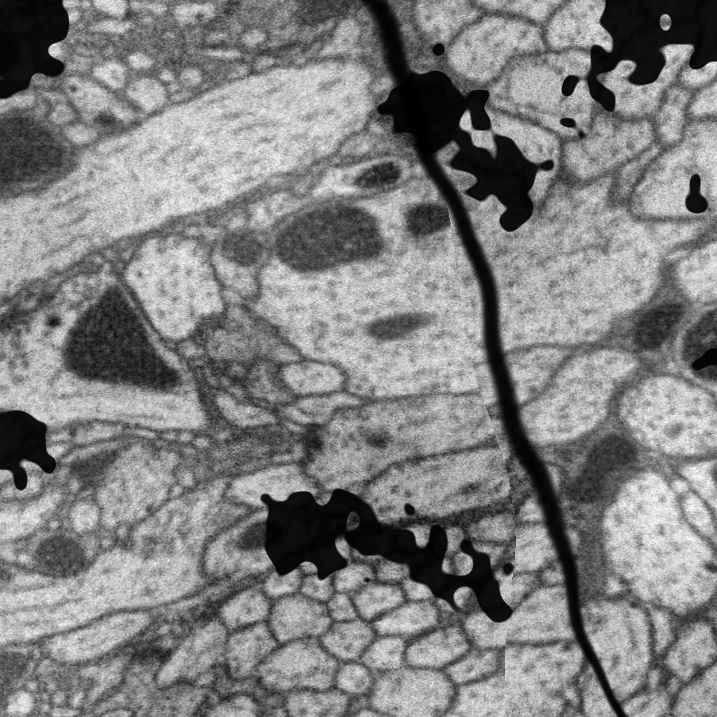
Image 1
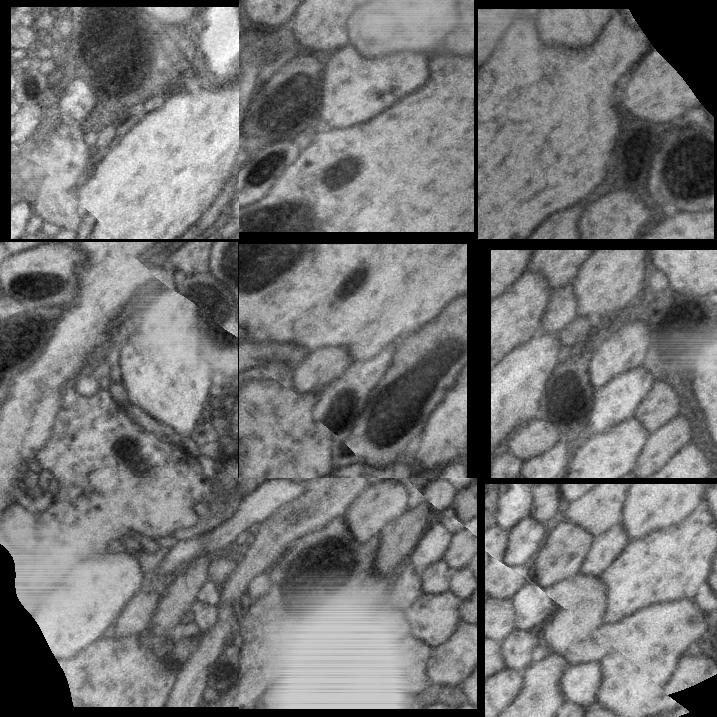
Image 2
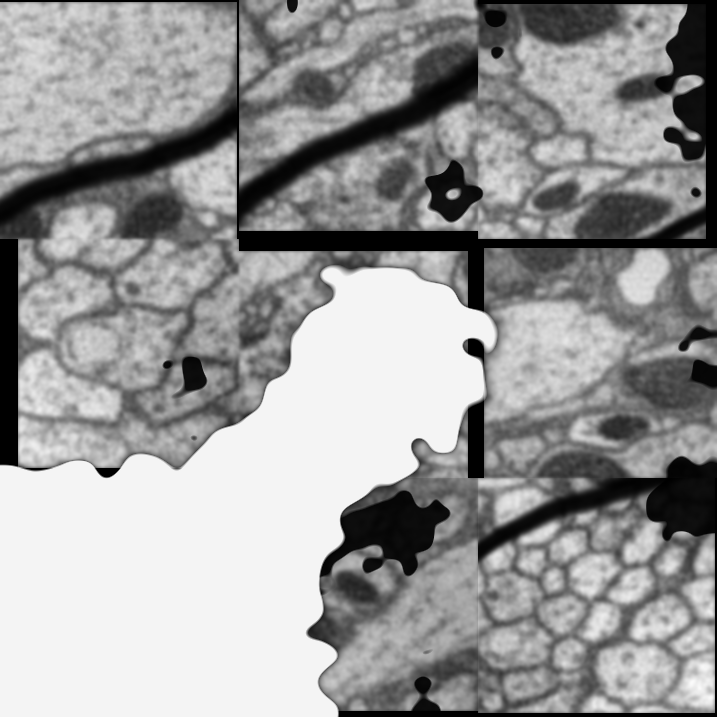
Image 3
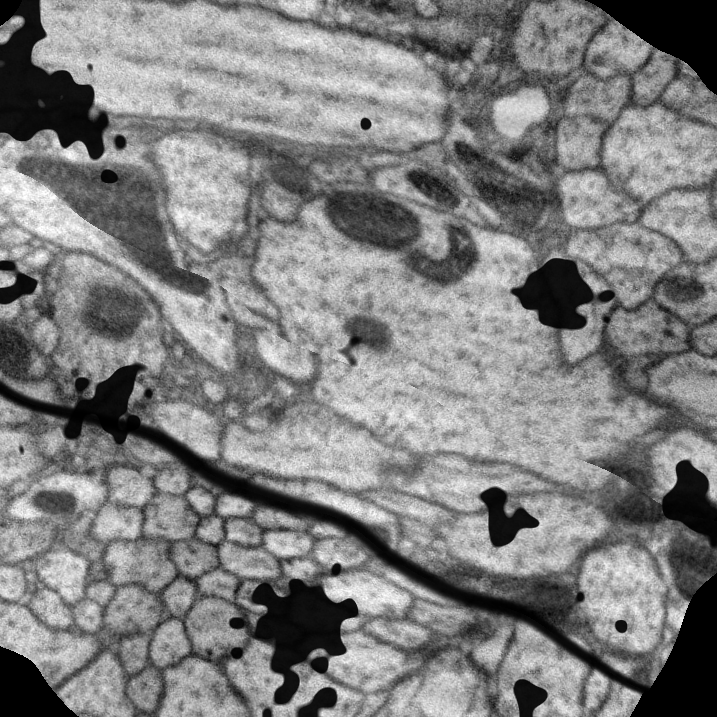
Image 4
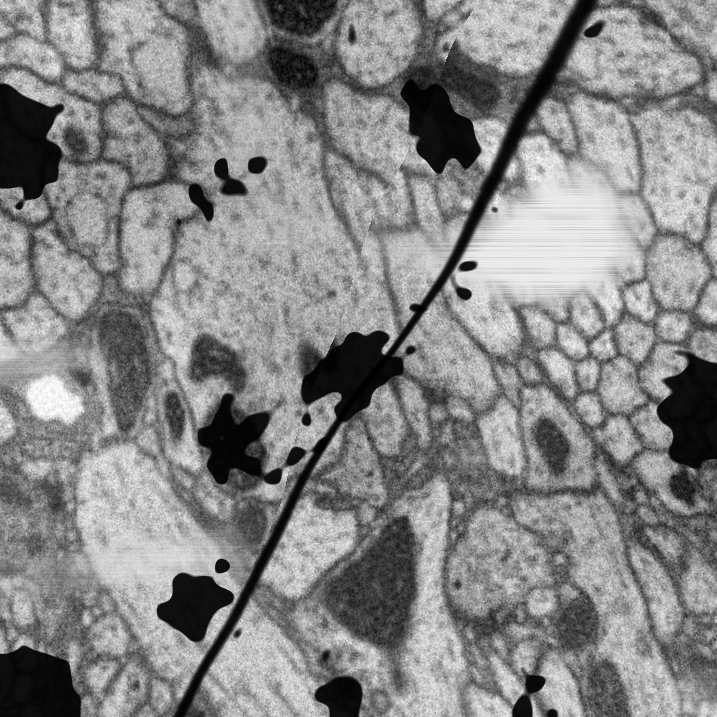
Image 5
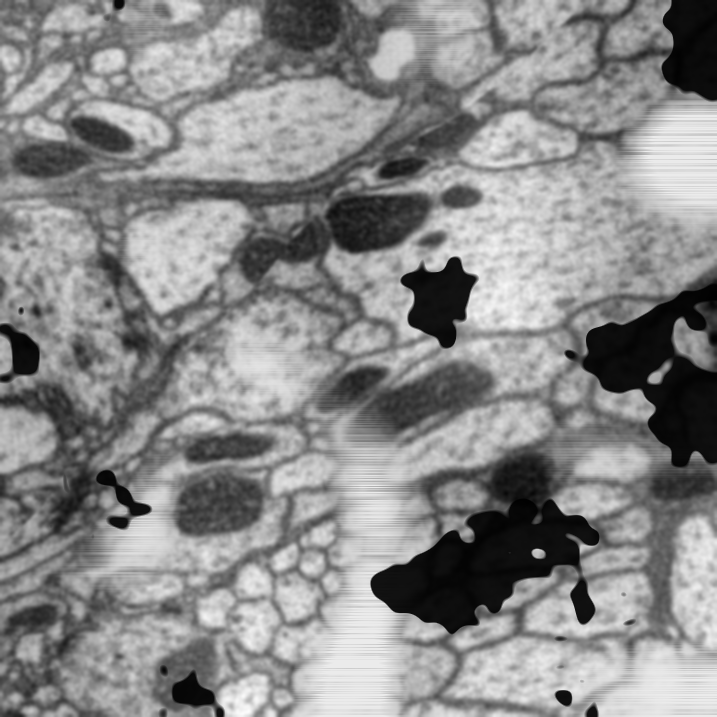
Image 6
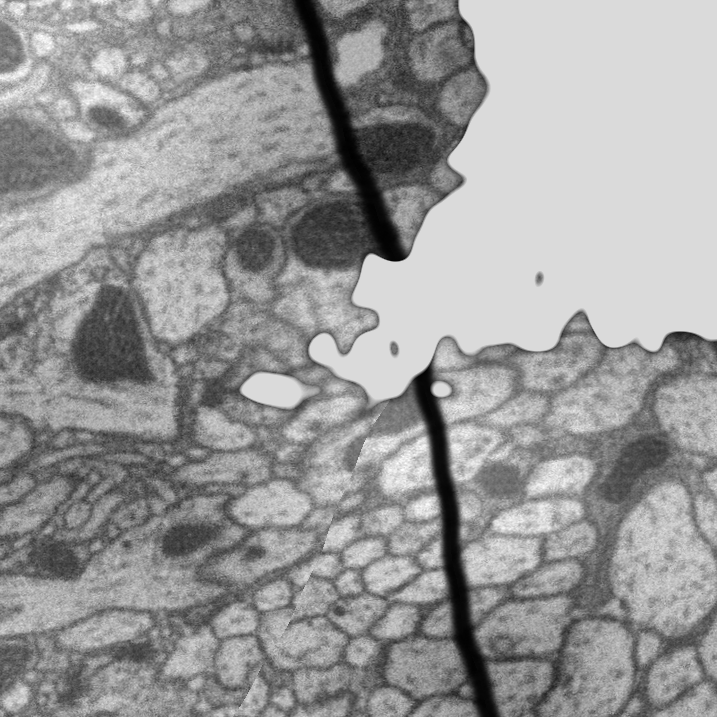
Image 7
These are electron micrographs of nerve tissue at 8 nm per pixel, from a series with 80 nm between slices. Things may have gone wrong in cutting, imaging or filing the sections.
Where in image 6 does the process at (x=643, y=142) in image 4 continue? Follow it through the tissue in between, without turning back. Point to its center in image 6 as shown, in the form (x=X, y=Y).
(x=568, y=7)

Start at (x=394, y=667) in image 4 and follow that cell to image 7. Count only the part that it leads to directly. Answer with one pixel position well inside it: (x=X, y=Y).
(x=518, y=628)

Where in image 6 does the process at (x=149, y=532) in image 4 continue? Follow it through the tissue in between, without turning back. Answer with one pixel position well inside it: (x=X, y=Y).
(x=297, y=598)

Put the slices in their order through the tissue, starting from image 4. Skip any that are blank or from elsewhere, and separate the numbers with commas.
4, 5, 1, 7, 3, 2, 6

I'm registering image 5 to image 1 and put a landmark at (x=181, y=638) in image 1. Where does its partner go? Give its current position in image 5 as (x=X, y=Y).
(x=647, y=492)

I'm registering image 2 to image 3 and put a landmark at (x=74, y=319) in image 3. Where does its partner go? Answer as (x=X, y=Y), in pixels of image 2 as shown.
(x=350, y=16)

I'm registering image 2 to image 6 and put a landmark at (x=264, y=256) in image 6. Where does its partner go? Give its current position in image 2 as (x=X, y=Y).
(x=206, y=301)

